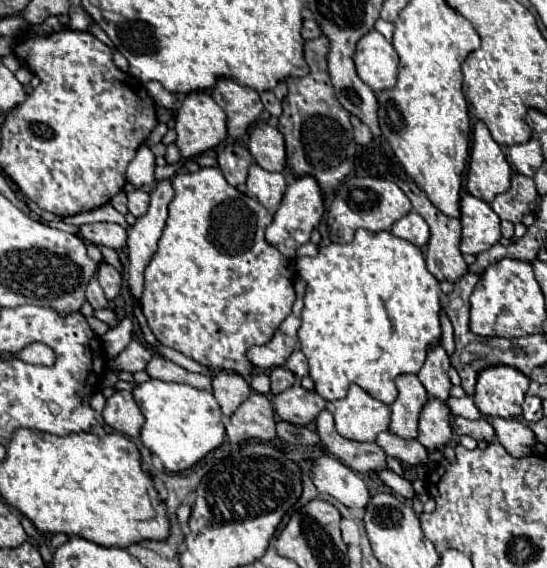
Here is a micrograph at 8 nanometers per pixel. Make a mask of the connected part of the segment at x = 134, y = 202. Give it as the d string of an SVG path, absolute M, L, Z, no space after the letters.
M139 189L131 191L131 193L127 193L127 199L129 199L127 207L135 217L141 217L149 207L149 193L145 193L145 191L139 191Z

